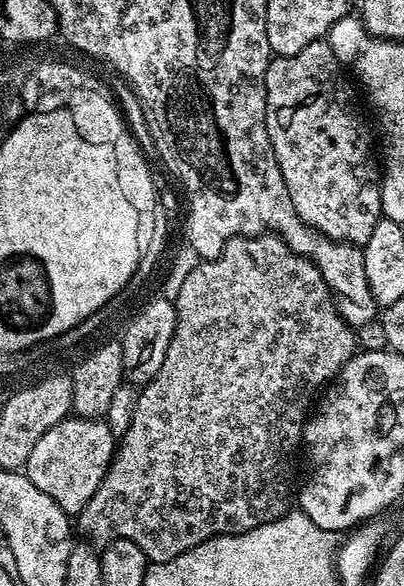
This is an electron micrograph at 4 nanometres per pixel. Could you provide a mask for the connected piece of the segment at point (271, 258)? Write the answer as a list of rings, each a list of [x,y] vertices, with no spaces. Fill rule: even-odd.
[[[262,233],[258,237],[235,237],[227,241],[217,257],[201,260],[194,271],[186,275],[186,283],[182,283],[182,291],[178,291],[174,304],[176,326],[166,351],[166,359],[162,359],[158,375],[154,375],[154,379],[139,390],[135,418],[138,427],[129,429],[124,437],[119,438],[112,466],[102,479],[104,485],[124,485],[124,497],[108,497],[108,505],[112,505],[116,521],[120,521],[120,537],[130,539],[130,543],[138,543],[143,552],[148,549],[145,554],[152,563],[174,559],[186,550],[198,547],[198,543],[209,541],[211,537],[220,537],[223,533],[245,533],[289,512],[288,500],[291,497],[293,500],[294,485],[292,489],[292,465],[288,462],[288,456],[301,448],[304,423],[314,398],[358,349],[357,334],[338,315],[335,300],[318,267],[297,253],[292,253],[283,239],[274,233]]]

